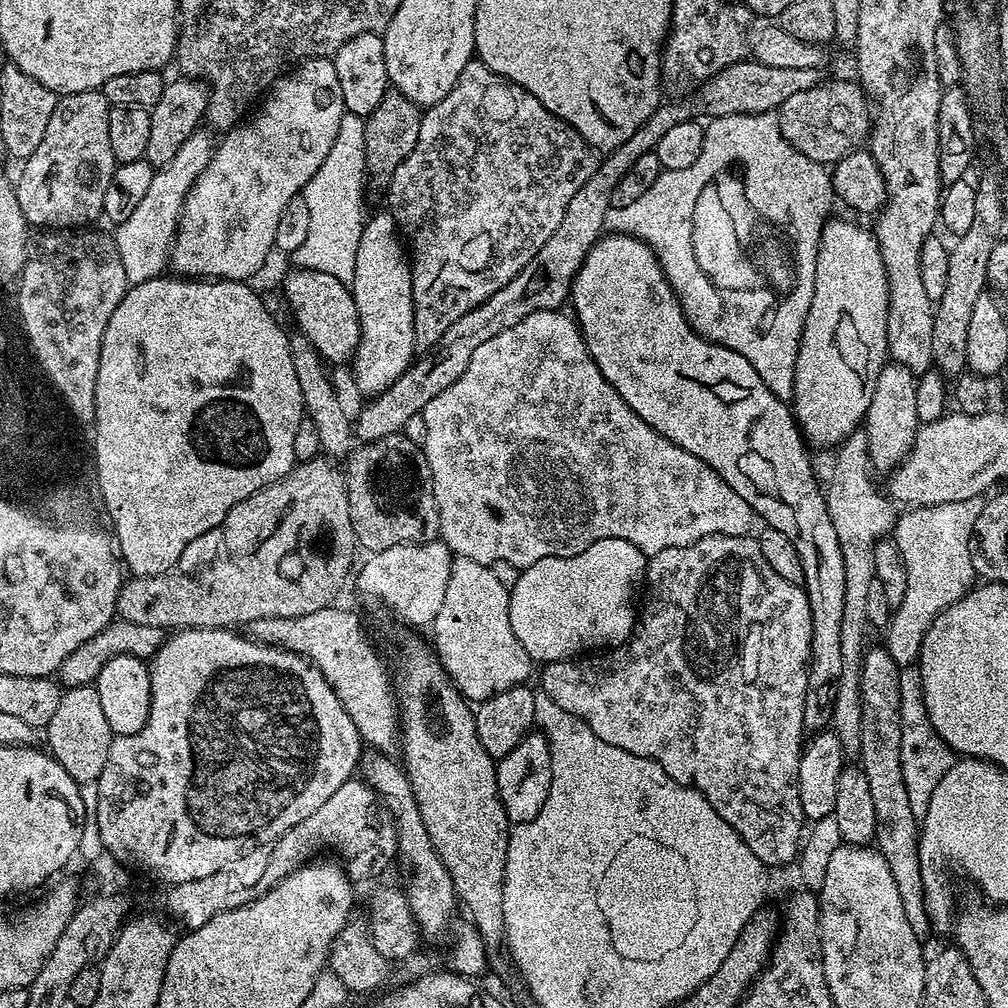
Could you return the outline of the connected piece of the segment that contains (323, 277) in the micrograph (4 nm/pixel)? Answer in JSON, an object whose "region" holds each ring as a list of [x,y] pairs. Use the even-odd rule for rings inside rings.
{"region":[[[301,266],[293,269],[284,280],[284,300],[300,327],[297,328],[299,335],[307,338],[329,365],[351,361],[360,337],[360,319],[349,285],[338,282],[329,272]]]}

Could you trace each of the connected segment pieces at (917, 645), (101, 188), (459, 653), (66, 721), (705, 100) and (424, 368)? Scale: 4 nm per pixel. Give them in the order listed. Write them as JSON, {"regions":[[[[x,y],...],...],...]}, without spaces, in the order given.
{"regions":[[[[975,496],[962,502],[912,508],[897,517],[892,538],[902,550],[907,586],[900,607],[895,609],[887,625],[884,647],[900,667],[912,666],[919,661],[922,642],[934,618],[943,609],[960,601],[975,585],[977,575],[972,545],[978,515],[984,508],[985,497]]],[[[103,91],[61,95],[54,106],[54,114],[50,114],[46,134],[42,142],[38,142],[38,150],[23,161],[20,181],[15,181],[18,206],[22,206],[22,214],[29,225],[41,224],[39,227],[44,230],[76,230],[91,225],[88,224],[91,220],[101,219],[106,186],[110,186],[116,166],[114,150],[110,150],[110,105]]],[[[456,556],[452,561],[449,581],[446,582],[446,598],[442,598],[442,606],[438,609],[438,614],[434,617],[430,625],[433,640],[431,640],[431,643],[434,645],[436,655],[440,657],[440,661],[448,672],[448,676],[452,679],[452,683],[455,684],[457,690],[464,695],[464,699],[469,702],[488,700],[494,694],[502,694],[502,690],[521,687],[521,685],[527,681],[524,679],[531,674],[532,668],[534,668],[533,660],[528,657],[526,650],[522,650],[522,642],[518,642],[518,638],[514,638],[514,626],[510,626],[510,606],[508,605],[508,594],[510,591],[509,585],[507,583],[504,585],[503,582],[492,572],[495,571],[493,571],[489,565],[479,564],[470,558]]],[[[83,684],[77,688],[64,688],[60,693],[58,711],[54,718],[50,718],[46,729],[48,735],[47,751],[59,764],[70,778],[74,778],[77,784],[95,784],[96,779],[102,774],[102,766],[106,766],[106,754],[110,754],[110,742],[113,734],[110,730],[110,722],[106,722],[106,713],[102,710],[102,701],[98,699],[98,690],[92,684]]],[[[745,58],[726,66],[718,74],[704,81],[695,89],[696,104],[705,112],[705,117],[729,116],[730,114],[762,114],[776,112],[790,94],[810,90],[810,86],[821,83],[819,68],[798,70],[795,66],[766,66],[757,60]]],[[[676,100],[669,104],[668,101],[661,103],[654,110],[654,114],[650,114],[650,118],[646,118],[646,122],[642,122],[642,126],[638,126],[638,130],[634,130],[634,134],[630,134],[626,142],[622,142],[622,146],[607,153],[597,163],[594,174],[586,178],[578,194],[570,198],[570,206],[566,206],[566,214],[562,214],[558,230],[554,230],[554,234],[546,238],[546,246],[542,246],[542,250],[538,250],[538,254],[530,258],[528,265],[514,279],[506,282],[502,290],[490,294],[486,302],[474,306],[474,310],[466,310],[466,314],[462,314],[462,318],[458,318],[458,322],[454,322],[454,326],[450,326],[450,330],[446,330],[446,334],[442,334],[442,338],[438,338],[432,348],[413,359],[412,365],[397,378],[394,386],[371,397],[367,401],[368,405],[357,416],[355,413],[355,439],[367,442],[407,429],[407,424],[423,413],[430,398],[438,398],[438,394],[442,394],[446,386],[454,386],[454,382],[462,378],[466,366],[470,366],[470,358],[474,358],[474,350],[478,350],[482,342],[490,342],[494,334],[502,334],[502,330],[518,326],[518,322],[522,322],[522,318],[530,318],[530,314],[563,309],[572,295],[572,283],[586,254],[605,235],[604,223],[608,209],[612,207],[614,186],[622,182],[622,174],[626,174],[626,170],[630,170],[630,166],[634,166],[634,162],[642,158],[642,154],[655,149],[658,138],[662,138],[666,130],[678,126],[678,122],[689,119],[689,116],[687,106]]]]}

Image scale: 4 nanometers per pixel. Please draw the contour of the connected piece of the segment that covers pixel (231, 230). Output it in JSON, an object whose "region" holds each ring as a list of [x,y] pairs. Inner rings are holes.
{"region":[[[314,56],[285,71],[247,117],[248,124],[247,120],[241,122],[221,135],[224,137],[215,145],[206,170],[192,183],[172,242],[171,271],[184,278],[251,281],[251,276],[267,262],[268,255],[273,255],[274,233],[282,210],[286,210],[286,202],[301,195],[318,166],[326,162],[326,154],[330,154],[330,146],[334,146],[334,138],[338,138],[338,126],[345,111],[334,59]]]}

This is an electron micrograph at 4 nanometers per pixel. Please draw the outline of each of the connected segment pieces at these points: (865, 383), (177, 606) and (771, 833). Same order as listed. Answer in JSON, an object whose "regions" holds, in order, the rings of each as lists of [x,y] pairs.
{"regions":[[[[829,219],[820,235],[814,298],[806,314],[804,333],[800,339],[794,390],[790,401],[800,431],[804,433],[807,443],[813,449],[835,449],[863,425],[864,417],[870,410],[870,398],[874,398],[874,386],[878,382],[878,374],[889,359],[890,290],[880,246],[871,227],[863,228],[852,220],[836,219]]],[[[317,458],[314,460],[301,460],[296,467],[290,470],[278,482],[250,494],[242,502],[238,502],[226,514],[224,523],[219,527],[220,547],[212,556],[212,561],[205,566],[201,572],[193,576],[187,576],[181,570],[163,572],[160,576],[132,576],[125,579],[120,585],[120,592],[117,594],[116,616],[126,622],[138,622],[138,626],[158,626],[165,630],[179,630],[182,628],[227,628],[229,630],[239,629],[247,626],[258,618],[298,618],[302,614],[312,614],[314,610],[322,610],[333,603],[332,600],[340,592],[344,579],[353,571],[352,559],[358,553],[354,526],[350,522],[350,502],[348,501],[348,482],[343,471],[340,472],[328,458]]],[[[714,534],[698,538],[693,544],[667,548],[648,557],[646,587],[642,592],[642,603],[638,608],[636,625],[627,644],[619,648],[601,651],[599,654],[584,654],[579,658],[559,660],[543,665],[540,676],[543,695],[550,697],[562,710],[582,718],[602,738],[630,754],[656,760],[680,784],[697,788],[708,799],[710,806],[737,832],[754,850],[754,854],[769,869],[775,870],[783,864],[797,859],[801,853],[802,841],[806,836],[806,821],[802,810],[802,798],[798,798],[798,766],[800,753],[806,743],[806,733],[802,722],[802,710],[806,698],[808,662],[812,658],[812,614],[808,593],[800,584],[791,584],[782,578],[762,558],[760,541],[755,535],[723,536]]]]}

